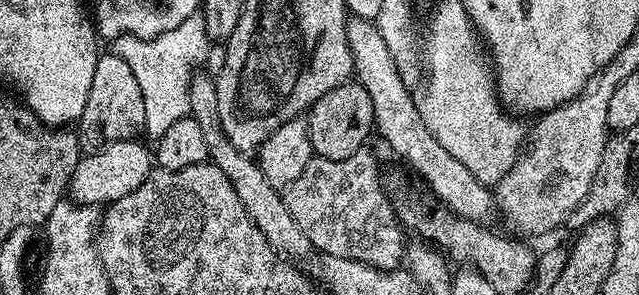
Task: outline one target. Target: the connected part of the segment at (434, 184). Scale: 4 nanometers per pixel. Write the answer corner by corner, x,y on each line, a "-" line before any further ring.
352,19
346,27
346,35
352,52
352,66
355,80
366,87
370,103
374,103
375,128
388,140
388,145
402,157
428,184
428,189
437,197
443,208
465,217
467,221
483,222
484,216
494,209
494,193
477,177
466,171
466,163
458,163
438,139
430,135
426,123
422,123
412,92
402,83
402,75
386,47
386,39
371,20

